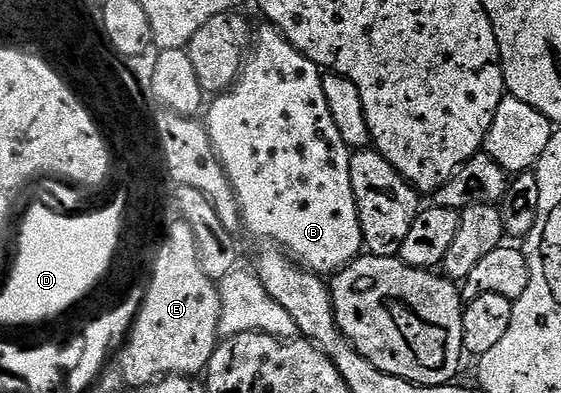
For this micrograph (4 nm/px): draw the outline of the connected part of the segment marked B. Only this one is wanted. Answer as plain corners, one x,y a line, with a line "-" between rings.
263,23
263,26
256,28
253,33
253,44
246,54
243,69
239,72
239,78
235,84
225,93
220,93
214,98
215,101
206,106
205,124
207,134
213,143
215,153
219,156
219,161
223,165
223,170
227,172
229,183
237,195
239,210
243,216
243,229
251,232
255,237
264,237
267,241
276,241
280,250
286,251
304,269
311,270
312,273
320,275
334,275
347,265
350,265
356,257
364,252
363,232
361,231
361,219
357,211
357,203
353,195
353,183
351,182
351,158
352,150
347,148
345,139
341,139
341,134
337,131
337,123
333,123
333,115
329,115
329,103
325,103
325,91
323,90
324,74
319,66
301,55
285,39
285,35
270,23

